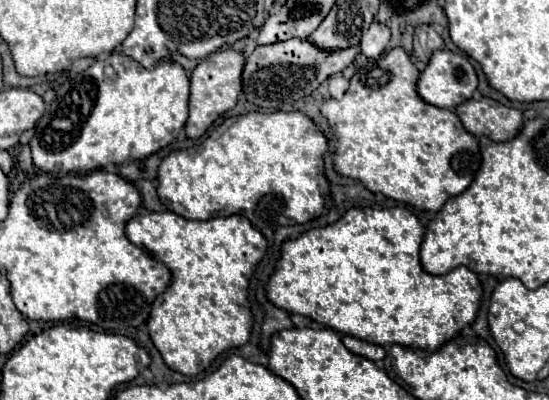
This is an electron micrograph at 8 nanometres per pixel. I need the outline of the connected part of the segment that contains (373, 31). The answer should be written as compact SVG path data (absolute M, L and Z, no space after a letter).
M372 23L360 41L360 49L366 57L378 59L384 53L388 41L390 41L390 29L386 29L386 25L382 23Z

